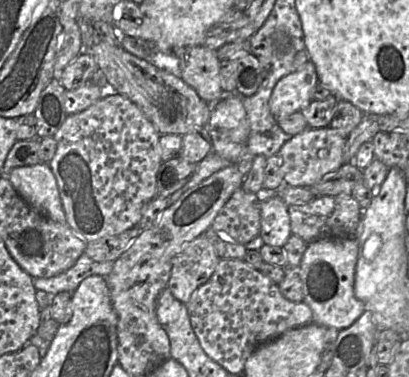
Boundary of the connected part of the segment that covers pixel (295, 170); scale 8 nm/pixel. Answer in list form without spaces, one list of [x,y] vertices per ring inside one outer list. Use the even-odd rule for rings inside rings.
[[[330,126],[307,128],[292,136],[281,147],[279,155],[283,161],[283,184],[292,187],[311,187],[326,174],[337,171],[343,164],[343,150],[347,138],[338,134]]]

